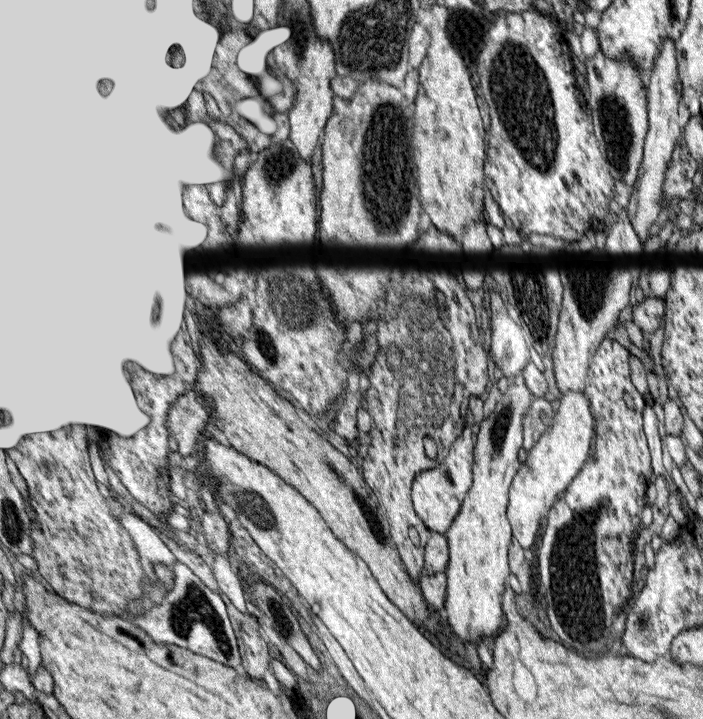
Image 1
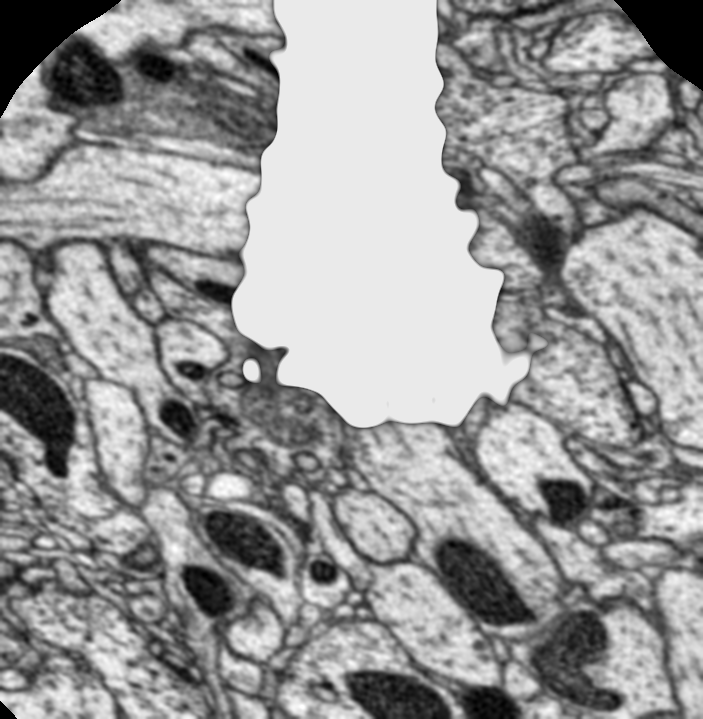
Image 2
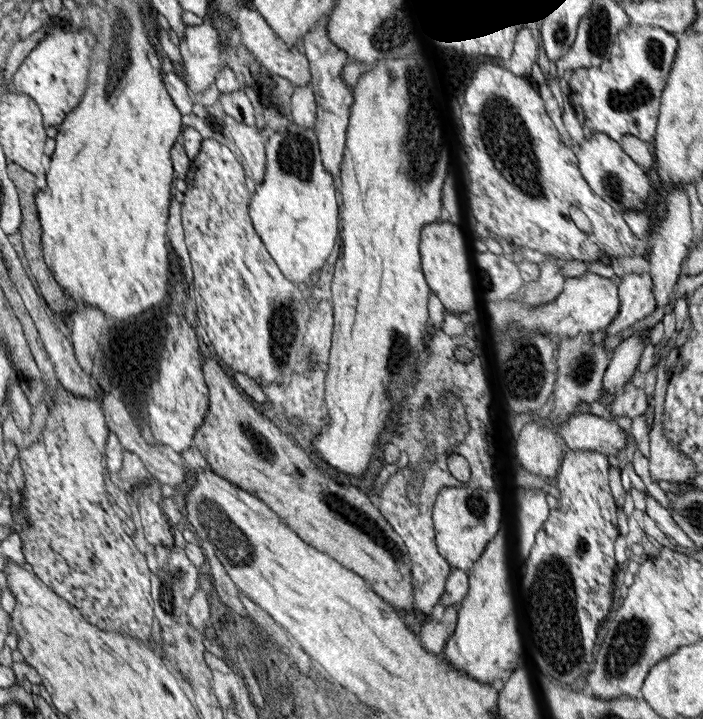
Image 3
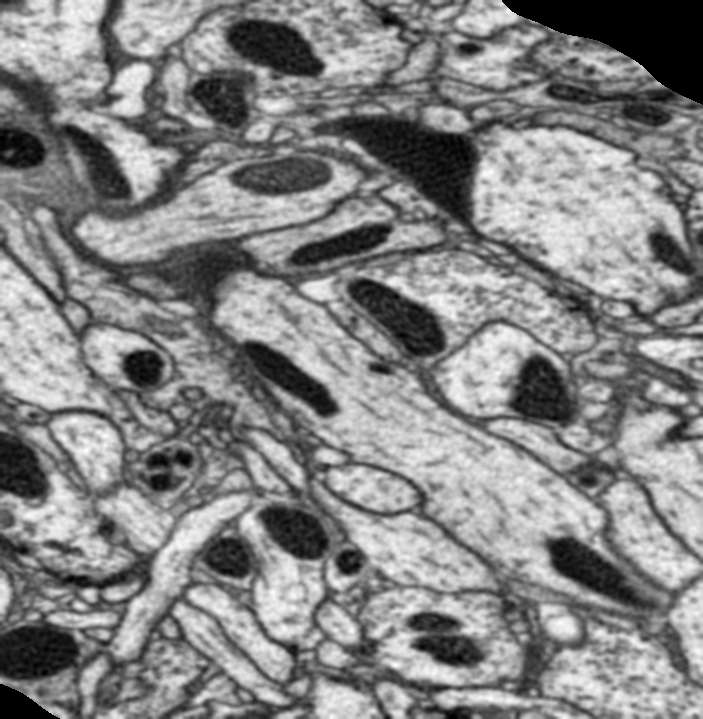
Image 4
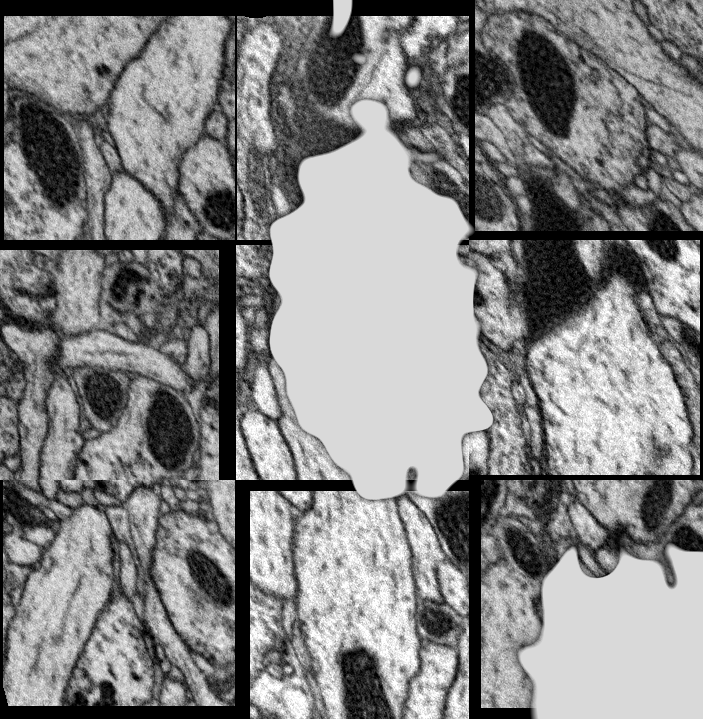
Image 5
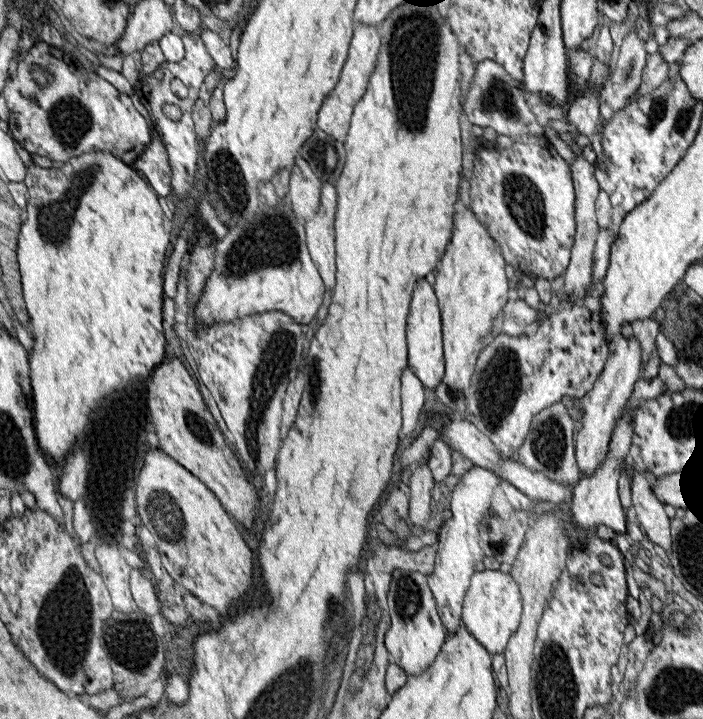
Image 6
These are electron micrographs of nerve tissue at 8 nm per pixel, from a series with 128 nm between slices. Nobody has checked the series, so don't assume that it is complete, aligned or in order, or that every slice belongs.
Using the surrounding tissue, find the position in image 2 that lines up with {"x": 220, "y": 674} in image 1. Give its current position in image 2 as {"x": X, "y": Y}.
{"x": 248, "y": 32}

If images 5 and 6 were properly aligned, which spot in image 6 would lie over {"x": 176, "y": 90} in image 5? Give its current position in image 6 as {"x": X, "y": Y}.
{"x": 420, "y": 709}

